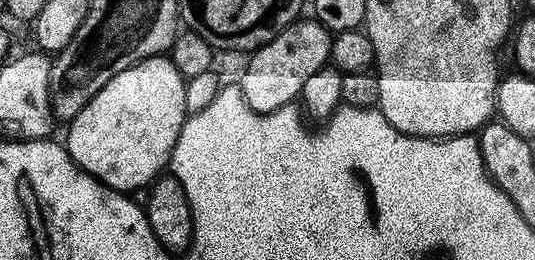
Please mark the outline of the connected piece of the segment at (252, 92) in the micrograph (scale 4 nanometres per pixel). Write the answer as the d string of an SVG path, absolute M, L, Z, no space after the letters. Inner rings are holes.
M297 19L283 28L270 42L255 49L247 57L248 69L241 74L238 86L246 102L255 112L273 112L293 103L299 97L302 86L314 70L325 67L332 54L333 33L315 19Z

